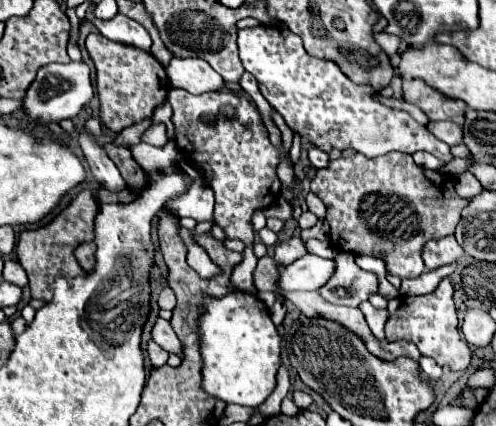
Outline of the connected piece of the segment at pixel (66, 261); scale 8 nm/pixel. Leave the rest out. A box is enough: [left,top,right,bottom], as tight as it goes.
[16,190,100,302]

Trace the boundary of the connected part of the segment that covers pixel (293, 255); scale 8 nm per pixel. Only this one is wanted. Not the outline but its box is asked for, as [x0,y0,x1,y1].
[274,234,306,266]

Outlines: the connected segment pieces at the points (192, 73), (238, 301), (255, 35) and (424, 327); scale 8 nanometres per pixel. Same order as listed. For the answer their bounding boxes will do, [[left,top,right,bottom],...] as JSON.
[[166,58,224,94],[200,292,281,408],[238,24,452,163],[386,278,472,370]]

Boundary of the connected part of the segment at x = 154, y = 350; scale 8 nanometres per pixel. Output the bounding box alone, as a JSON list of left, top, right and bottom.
[148,342,168,368]

